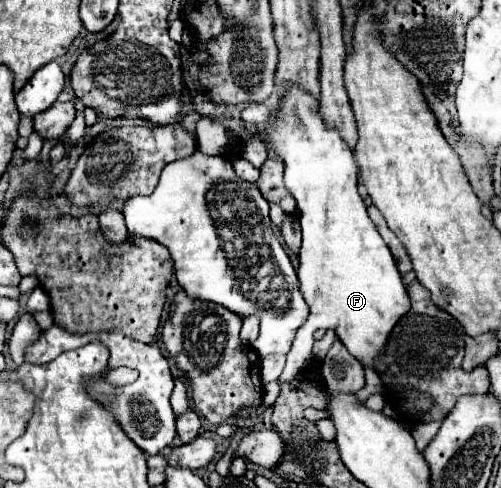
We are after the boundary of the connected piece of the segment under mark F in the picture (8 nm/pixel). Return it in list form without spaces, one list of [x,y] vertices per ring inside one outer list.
[[[286,82],[286,92],[278,102],[278,110],[272,110],[268,126],[260,134],[268,142],[268,148],[274,152],[274,156],[284,162],[284,186],[296,198],[298,204],[296,214],[302,224],[298,280],[300,292],[306,304],[310,306],[310,316],[296,332],[292,350],[288,352],[286,366],[278,378],[278,384],[294,380],[296,374],[305,370],[312,362],[313,334],[318,328],[334,330],[354,358],[378,370],[374,358],[384,348],[394,324],[410,310],[410,298],[406,294],[400,272],[386,242],[378,234],[374,222],[366,212],[366,204],[358,194],[358,166],[354,152],[346,146],[338,130],[326,126],[316,98],[292,82]]]

